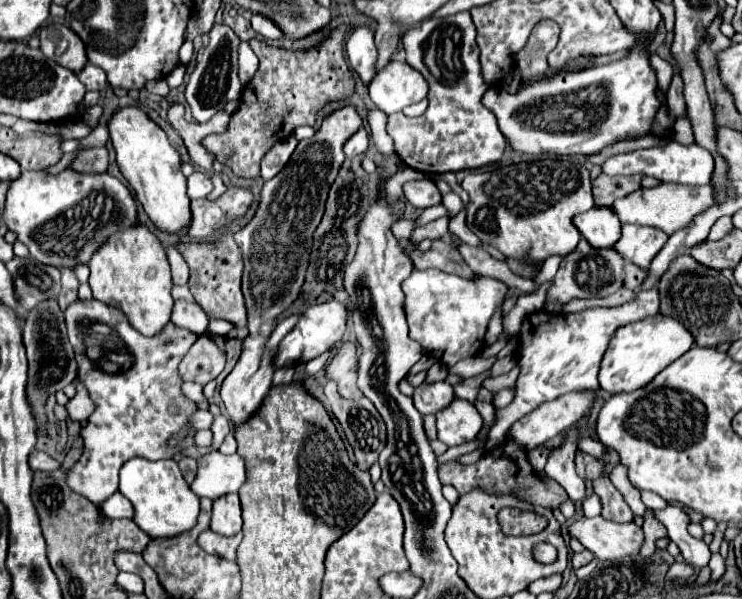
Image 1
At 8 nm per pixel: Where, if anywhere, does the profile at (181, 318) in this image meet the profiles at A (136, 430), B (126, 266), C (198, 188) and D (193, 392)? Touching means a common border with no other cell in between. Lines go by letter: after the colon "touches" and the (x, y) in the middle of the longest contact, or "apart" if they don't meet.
A: touches (184, 328)
B: touches (172, 311)
C: apart
D: apart

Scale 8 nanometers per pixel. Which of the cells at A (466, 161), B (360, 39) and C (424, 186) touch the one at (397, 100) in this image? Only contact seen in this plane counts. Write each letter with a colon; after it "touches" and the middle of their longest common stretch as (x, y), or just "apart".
A: touches (420, 74)
B: touches (372, 79)
C: apart

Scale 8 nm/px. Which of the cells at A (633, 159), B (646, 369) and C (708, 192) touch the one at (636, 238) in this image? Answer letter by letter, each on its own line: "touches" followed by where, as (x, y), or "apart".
A: apart
B: apart
C: touches (647, 226)

